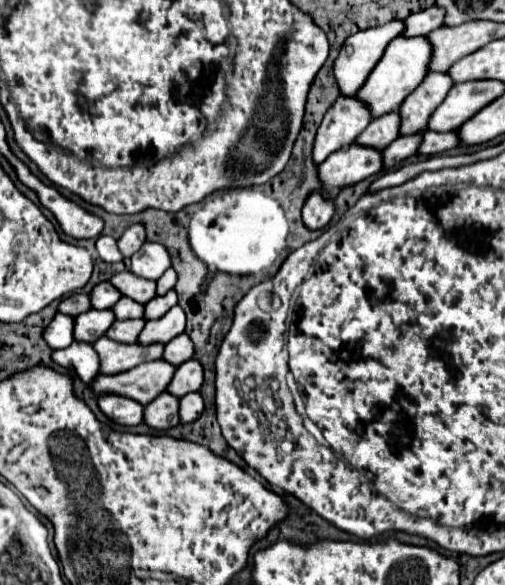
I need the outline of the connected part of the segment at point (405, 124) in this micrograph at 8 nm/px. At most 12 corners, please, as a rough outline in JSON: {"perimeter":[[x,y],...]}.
{"perimeter":[[429,72],[401,104],[401,134],[427,128],[451,90],[447,72]]}

